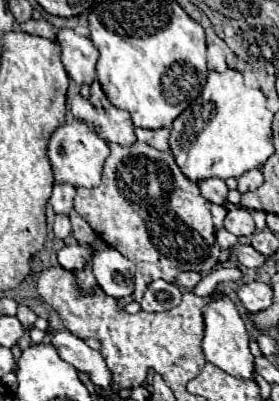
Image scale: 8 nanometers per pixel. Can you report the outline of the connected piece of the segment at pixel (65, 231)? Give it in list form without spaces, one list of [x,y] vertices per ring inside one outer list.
[[[56,216],[52,232],[54,232],[54,238],[58,238],[58,240],[64,240],[64,238],[66,238],[66,236],[72,232],[72,226],[70,226],[70,220],[68,220],[68,216]]]

